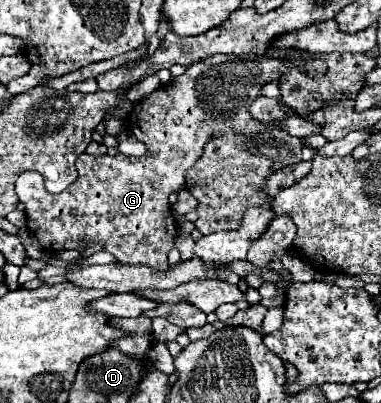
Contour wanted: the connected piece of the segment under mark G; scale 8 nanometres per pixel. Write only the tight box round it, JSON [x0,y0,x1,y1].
[16,55,280,269]

